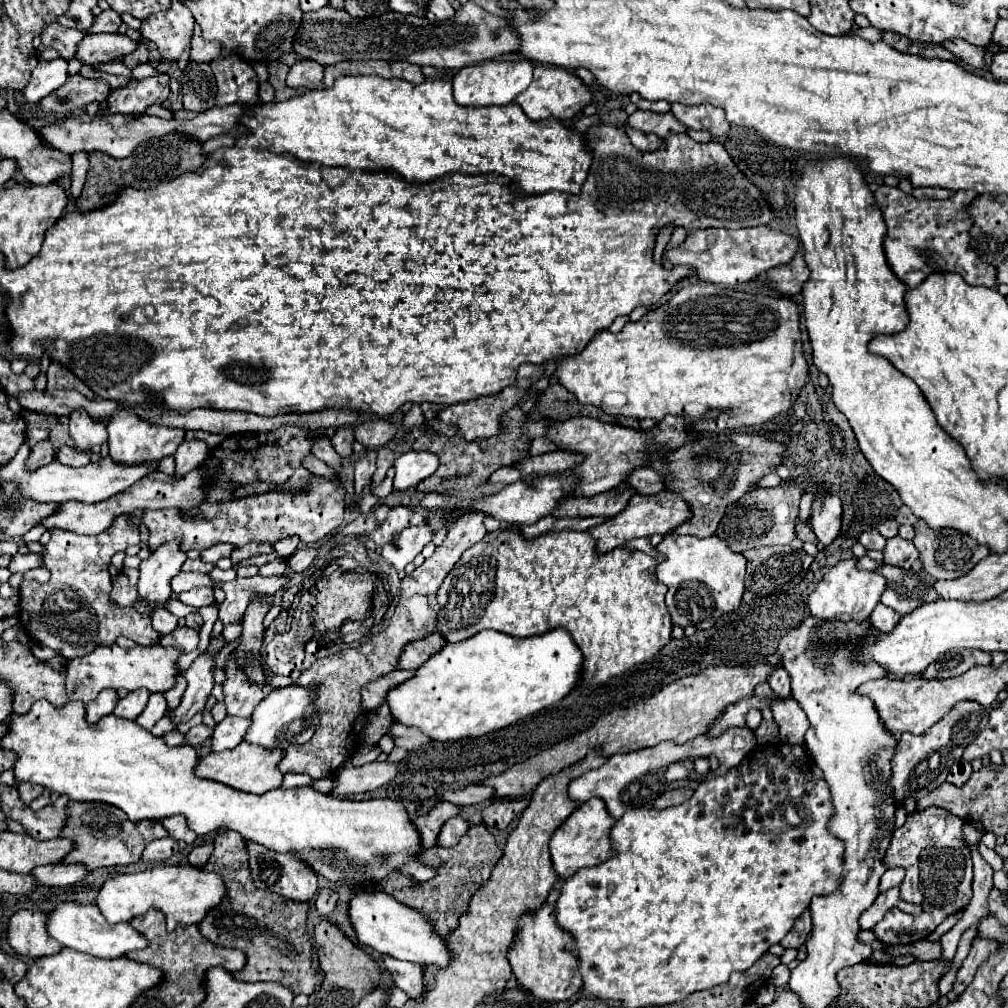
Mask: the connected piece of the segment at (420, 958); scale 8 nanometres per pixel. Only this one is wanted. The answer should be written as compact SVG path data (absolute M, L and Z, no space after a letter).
M357 891L349 901L349 919L359 943L375 949L377 953L387 953L403 961L419 963L421 967L449 963L449 953L443 937L433 933L431 923L419 911L407 909L381 891Z

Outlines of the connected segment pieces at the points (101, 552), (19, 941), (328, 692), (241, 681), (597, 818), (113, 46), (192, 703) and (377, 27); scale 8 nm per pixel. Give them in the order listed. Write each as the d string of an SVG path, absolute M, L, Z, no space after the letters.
M119 517L107 531L93 537L63 529L53 529L51 533L51 541L42 554L43 565L51 571L51 579L47 583L21 583L19 607L23 611L19 613L19 621L31 641L55 649L65 659L83 657L99 645L111 645L119 635L131 637L139 645L155 645L159 633L153 631L151 619L137 615L135 609L117 607L109 597L111 557L129 545L141 543L139 529L131 527L125 517Z
M27 909L11 915L7 925L7 943L15 949L17 955L29 959L53 955L61 949L61 943L55 943L55 939L47 935L45 913Z
M467 511L463 515L453 517L447 537L435 549L435 553L429 559L425 559L423 565L419 565L411 575L405 575L401 579L399 605L395 607L389 627L381 635L363 643L359 649L343 649L339 653L323 657L299 675L295 683L299 687L307 687L315 695L313 707L315 707L315 713L319 715L319 725L309 743L291 745L287 749L285 757L279 763L281 773L305 773L313 779L325 779L335 775L337 769L355 753L355 747L349 747L349 737L357 737L365 723L365 717L363 717L365 711L361 709L361 703L359 703L359 687L363 687L363 683L371 679L377 679L379 675L385 675L387 671L393 671L397 667L399 651L403 649L403 645L435 631L437 611L439 611L435 591L439 589L447 573L453 569L453 565L459 561L459 557L471 545L475 545L487 535L483 519L485 515L481 511Z
M233 655L227 657L225 673L227 673L227 679L223 683L223 695L225 695L227 715L251 717L255 705L265 697L263 689L259 685L247 683L247 677L235 667Z
M589 799L587 803L577 805L577 809L565 819L565 823L553 833L549 841L551 849L551 861L553 869L561 879L571 877L581 867L591 867L607 861L615 851L609 843L609 831L613 827L613 819L605 809L605 803L601 799Z
M87 33L79 43L75 51L75 59L81 65L97 65L107 63L113 59L121 59L127 53L131 53L137 47L135 41L131 41L127 35L119 33Z
M223 637L211 641L211 645L207 647L207 655L199 655L193 665L183 673L185 679L187 679L187 691L179 703L179 707L173 711L173 725L179 727L181 723L187 723L191 721L191 717L203 709L215 681L213 681L213 655L225 645Z
M471 1L463 5L461 11L455 13L451 21L443 23L431 23L427 19L419 19L415 15L401 15L395 11L387 11L381 17L373 19L353 19L347 11L335 11L331 7L323 7L319 11L309 11L303 15L297 39L295 39L295 51L303 59L313 59L319 61L321 65L331 65L339 61L349 61L349 59L385 59L385 61L407 61L415 65L433 65L441 69L463 69L467 65L475 65L479 61L489 61L497 55L505 53L515 53L521 47L521 37L515 35L515 29L509 27L509 23L501 17L487 15L481 7L475 7Z

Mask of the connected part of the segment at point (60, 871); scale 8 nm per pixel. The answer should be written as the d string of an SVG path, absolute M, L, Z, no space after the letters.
M65 863L43 865L43 867L35 867L31 871L31 877L35 877L35 881L45 887L75 885L85 875L87 875L87 869L83 865L65 865Z

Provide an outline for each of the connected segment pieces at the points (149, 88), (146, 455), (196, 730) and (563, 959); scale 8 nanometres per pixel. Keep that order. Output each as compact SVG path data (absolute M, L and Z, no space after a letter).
M165 73L141 81L131 79L125 87L111 89L107 97L109 113L139 115L145 113L149 105L167 101L167 95L169 95L169 77Z
M117 411L115 415L111 415L111 419L107 421L107 431L109 431L109 439L107 439L109 457L119 465L143 465L143 463L159 461L167 455L173 455L185 435L185 429L151 425L139 419L131 411Z
M203 723L201 725L195 725L195 727L191 727L187 733L185 733L185 745L199 745L199 743L203 743L203 741L207 741L209 737L211 737L211 731L213 729L209 729L209 727L205 727Z
M543 905L535 913L523 915L523 919L519 921L517 939L507 959L513 967L517 983L523 989L527 989L537 1001L543 1003L567 1001L581 989L581 973L577 967L577 959L573 953L565 951L565 945L569 943L573 943L573 939L557 927L553 905Z

